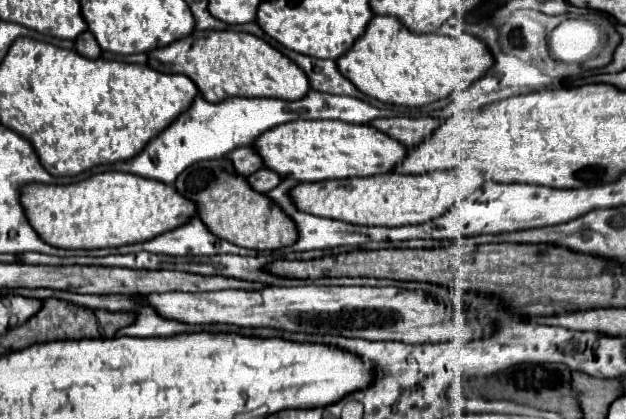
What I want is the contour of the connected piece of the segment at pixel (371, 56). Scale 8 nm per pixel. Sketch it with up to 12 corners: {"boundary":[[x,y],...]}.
{"boundary":[[374,16],[336,60],[366,96],[424,106],[486,74],[470,34]]}

